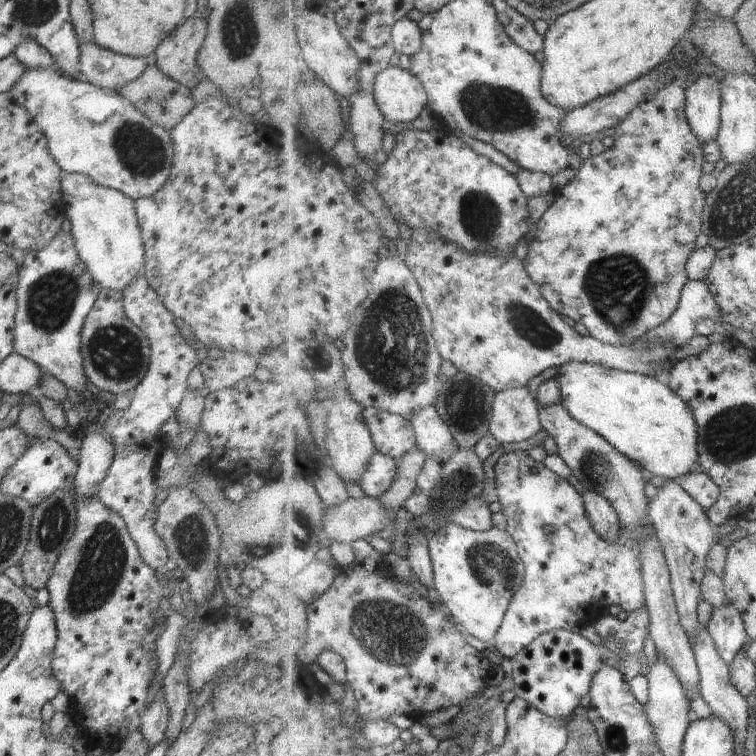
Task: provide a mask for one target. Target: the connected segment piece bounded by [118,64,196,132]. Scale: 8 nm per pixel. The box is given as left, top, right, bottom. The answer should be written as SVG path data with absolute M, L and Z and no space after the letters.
M154 64L147 66L140 78L123 86L119 94L127 98L136 110L145 114L154 124L161 126L168 132L171 130L196 106L191 89L183 84L167 77Z

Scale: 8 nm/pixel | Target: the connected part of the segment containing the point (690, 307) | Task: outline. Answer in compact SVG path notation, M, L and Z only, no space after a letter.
M691 280L684 290L681 304L674 316L665 325L652 330L640 341L660 341L666 346L682 346L696 334L700 321L712 319L720 326L723 311L709 290L707 281Z

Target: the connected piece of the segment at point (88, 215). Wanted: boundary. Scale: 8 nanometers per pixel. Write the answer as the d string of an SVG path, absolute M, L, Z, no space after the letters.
M62 173L61 195L65 216L71 224L71 235L80 260L84 262L94 279L102 288L122 292L123 288L144 272L145 250L137 221L135 201L119 190L96 184L89 176L80 173Z

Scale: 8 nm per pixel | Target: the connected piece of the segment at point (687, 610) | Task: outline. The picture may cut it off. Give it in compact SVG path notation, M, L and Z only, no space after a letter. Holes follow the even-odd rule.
M679 480L668 482L660 488L658 495L651 500L651 517L669 562L682 624L686 627L693 642L698 629L702 627L699 604L704 599L703 582L710 571L708 562L706 562L708 554L714 548L714 544L728 541L728 534L740 528L738 524L741 518L730 520L725 525L715 525L706 513L706 508L684 490ZM681 528L684 528L684 532L691 533L690 537L674 537L681 534Z

